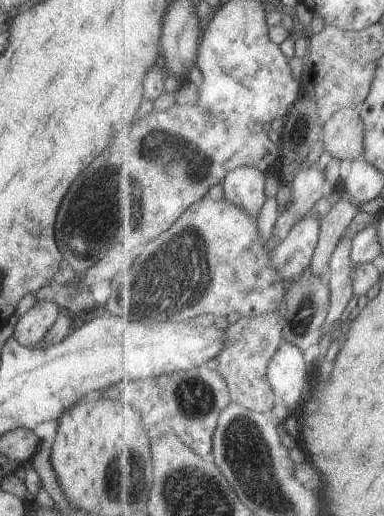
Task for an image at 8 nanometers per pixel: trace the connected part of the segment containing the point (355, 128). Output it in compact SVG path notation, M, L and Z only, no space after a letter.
M361 108L343 109L326 119L323 136L326 150L339 160L350 158L352 161L365 156L365 128Z

